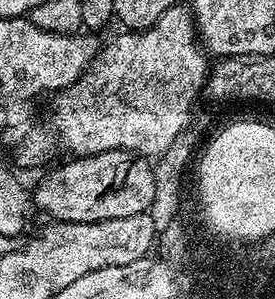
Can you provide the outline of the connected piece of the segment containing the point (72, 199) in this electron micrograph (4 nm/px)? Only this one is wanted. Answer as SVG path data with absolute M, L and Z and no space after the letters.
M103 151L97 155L81 155L79 157L69 158L69 160L69 163L50 172L36 188L34 186L31 188L30 198L32 206L39 214L41 211L42 214L49 215L47 217L49 220L58 223L101 223L102 221L114 221L118 217L134 217L135 215L143 215L150 212L151 202L154 201L155 173L153 171L153 164L145 156L136 155L133 151Z

